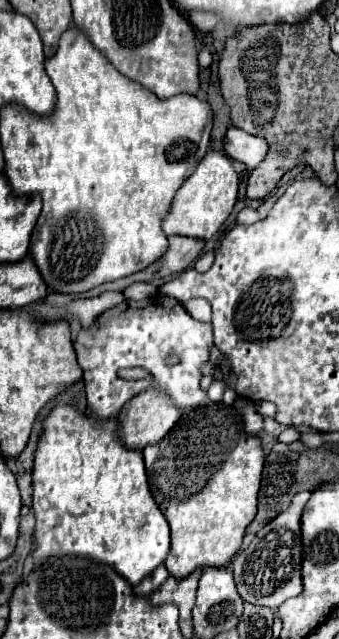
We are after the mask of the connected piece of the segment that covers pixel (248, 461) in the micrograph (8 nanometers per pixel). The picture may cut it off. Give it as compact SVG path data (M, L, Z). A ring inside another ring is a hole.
M208 403L196 407L194 411L184 411L166 439L162 439L162 443L144 447L144 461L152 495L170 525L172 543L170 555L164 563L170 575L184 579L200 565L228 565L242 545L246 527L256 515L256 499L264 467L262 437L244 431L242 415L234 407L228 407L224 403Z

